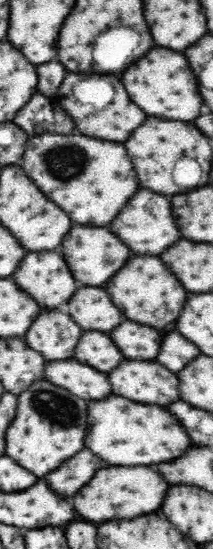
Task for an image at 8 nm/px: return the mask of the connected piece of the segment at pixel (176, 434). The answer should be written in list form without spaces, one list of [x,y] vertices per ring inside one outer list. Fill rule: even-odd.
[[[106,397],[90,403],[90,429],[86,445],[110,465],[172,463],[196,447],[182,421],[162,405],[144,405],[126,397]]]

